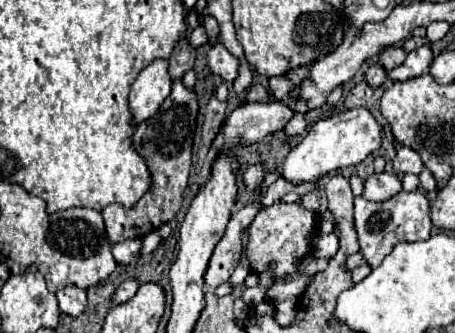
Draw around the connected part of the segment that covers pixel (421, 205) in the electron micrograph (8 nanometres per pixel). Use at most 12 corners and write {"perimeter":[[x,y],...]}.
{"perimeter":[[421,191],[355,197],[359,253],[375,269],[401,241],[431,237]]}

